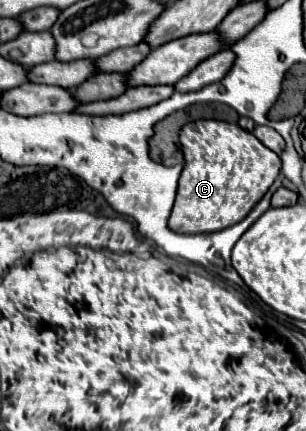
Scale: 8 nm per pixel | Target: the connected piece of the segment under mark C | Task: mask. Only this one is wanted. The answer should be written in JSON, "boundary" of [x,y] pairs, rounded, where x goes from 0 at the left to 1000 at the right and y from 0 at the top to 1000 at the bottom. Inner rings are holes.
{"boundary":[[[641,278],[608,288],[588,302],[588,334],[601,353],[601,394],[582,422],[575,469],[556,497],[549,524],[569,538],[706,538],[719,529],[745,529],[804,506],[824,478],[869,450],[889,432],[902,408],[915,404],[915,362],[869,339],[824,311],[791,302],[778,288],[725,283],[725,278]]]}

